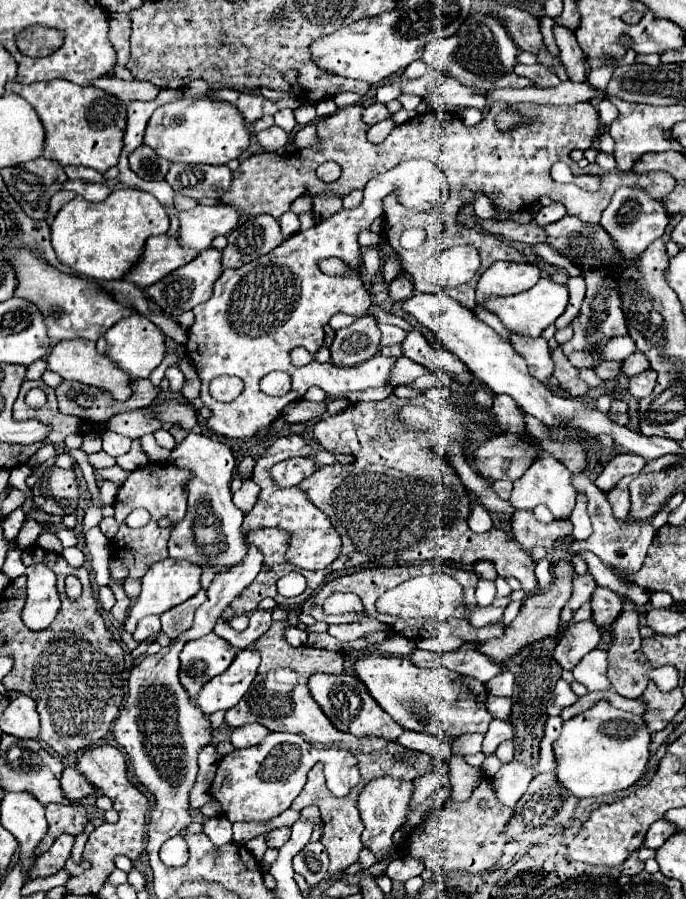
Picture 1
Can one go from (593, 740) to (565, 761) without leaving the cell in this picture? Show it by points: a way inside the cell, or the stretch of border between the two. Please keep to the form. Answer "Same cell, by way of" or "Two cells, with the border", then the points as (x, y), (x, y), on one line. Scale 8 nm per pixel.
Same cell, by way of (580, 756)

